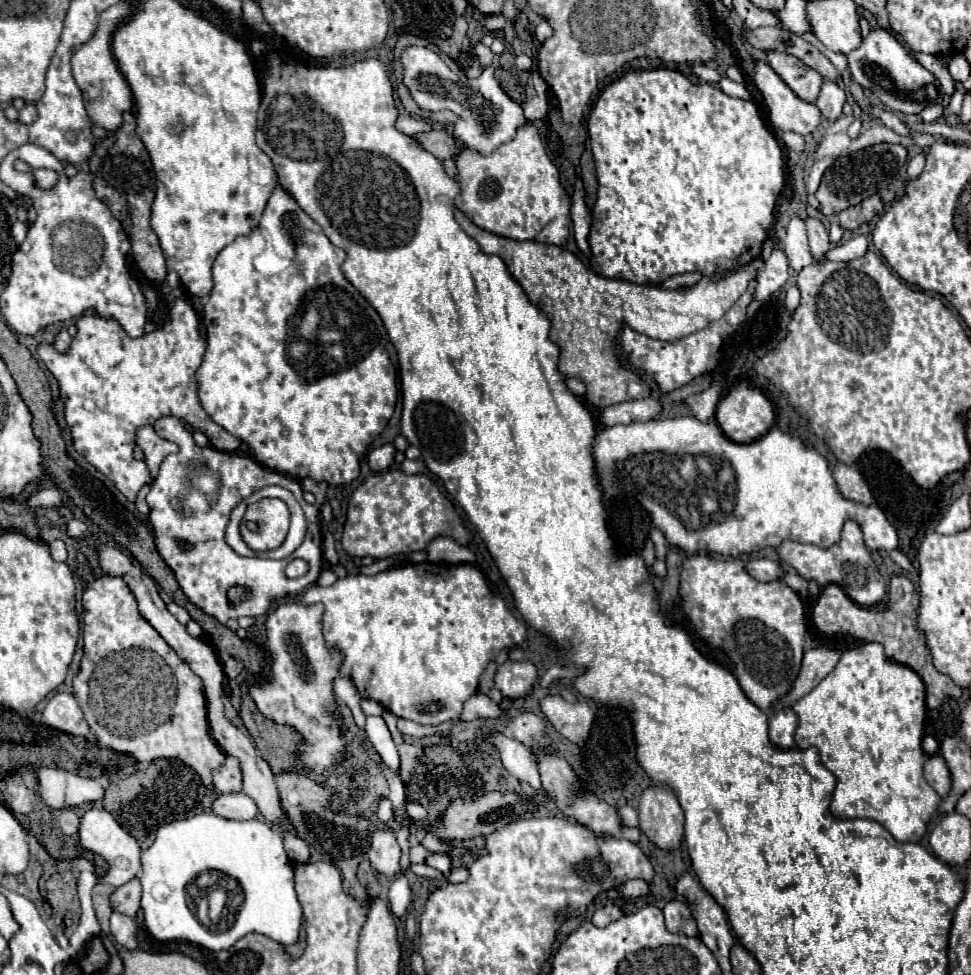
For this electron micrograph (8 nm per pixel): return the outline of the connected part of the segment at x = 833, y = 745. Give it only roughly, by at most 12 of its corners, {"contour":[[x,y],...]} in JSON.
{"contour":[[880,643],[794,703],[830,811],[920,841],[926,689]]}

